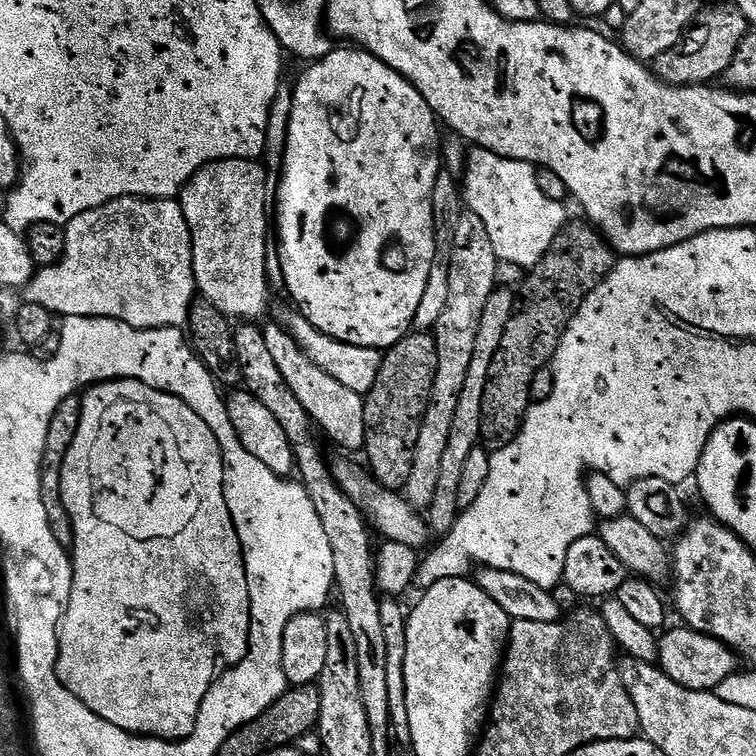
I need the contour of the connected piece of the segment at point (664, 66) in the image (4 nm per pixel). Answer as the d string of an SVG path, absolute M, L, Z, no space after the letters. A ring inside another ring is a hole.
M735 6L701 11L680 41L666 50L666 54L658 54L654 61L655 75L675 88L690 88L693 84L711 85L715 81L712 79L723 77L730 62L734 62L734 54L738 54L738 46L749 32L748 19Z

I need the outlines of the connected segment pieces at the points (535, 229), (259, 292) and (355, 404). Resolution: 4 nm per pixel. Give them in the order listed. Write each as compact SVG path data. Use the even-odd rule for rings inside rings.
M473 147L467 153L462 177L463 203L467 211L482 218L486 234L494 246L497 261L531 269L543 256L554 238L564 229L564 208L540 189L533 165L521 160L507 160L485 148Z
M219 160L213 164L207 164L202 170L198 170L192 181L184 187L178 199L182 210L186 214L186 222L190 226L190 238L192 239L192 257L194 258L194 278L199 295L209 304L236 322L256 322L259 316L268 312L268 303L272 300L272 292L268 289L268 228L270 232L270 192L268 196L269 169L263 163L255 160Z
M276 324L264 328L266 347L270 349L274 362L282 378L286 378L286 386L294 390L294 398L306 406L306 414L310 414L312 423L325 437L329 436L340 448L348 452L361 451L366 438L366 422L364 421L364 397L359 396L354 390L342 386L338 378L330 378L326 370L318 370L314 362L306 358L306 354L298 346L298 342L287 327ZM325 432L325 433L324 433Z

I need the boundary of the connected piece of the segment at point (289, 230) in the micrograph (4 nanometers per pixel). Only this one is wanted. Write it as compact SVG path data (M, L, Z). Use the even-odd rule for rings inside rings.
M355 46L340 47L328 56L309 63L305 67L308 69L301 74L300 81L294 84L292 91L293 110L282 163L284 177L280 180L280 193L277 196L275 193L274 196L274 228L275 231L276 228L280 231L280 272L284 275L284 284L288 287L293 302L300 306L299 315L305 316L319 332L350 346L387 350L408 335L415 325L418 306L422 306L422 294L426 294L430 270L438 259L432 195L435 180L442 171L442 128L426 98L422 98L422 94L418 94L418 90L414 90L414 86L406 82L406 78L390 70L390 66L386 66L369 52Z

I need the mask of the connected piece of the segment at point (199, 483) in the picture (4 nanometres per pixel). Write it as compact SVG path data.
M109 380L101 382L95 386L89 387L83 393L80 401L82 406L82 414L78 422L78 434L74 434L74 442L70 442L70 450L66 450L66 462L62 462L62 482L60 489L62 490L62 502L66 506L66 510L72 519L72 529L74 530L74 538L70 555L72 558L72 593L70 594L70 602L67 610L64 611L64 618L60 625L60 653L58 654L58 662L56 669L58 670L58 678L66 686L66 690L70 690L70 694L74 694L86 707L94 710L94 714L98 714L98 718L102 718L106 722L110 722L114 726L118 726L122 730L132 733L133 736L146 736L153 740L167 740L169 742L179 742L185 740L194 730L196 719L200 713L200 704L206 698L206 694L212 688L212 685L228 671L229 668L235 668L246 658L248 653L248 639L250 638L250 626L252 625L252 615L250 614L250 590L244 590L244 598L238 596L236 590L236 582L234 582L234 614L230 622L230 630L228 632L228 640L226 640L226 648L224 648L224 570L230 574L236 574L234 578L238 578L238 566L234 562L244 562L244 551L242 550L242 542L238 538L238 530L234 526L234 522L228 517L228 507L226 506L226 498L224 497L224 462L220 458L220 446L214 432L210 430L210 426L206 424L190 408L190 406L177 399L176 396L171 396L168 392L160 392L157 388L146 386L140 380Z

